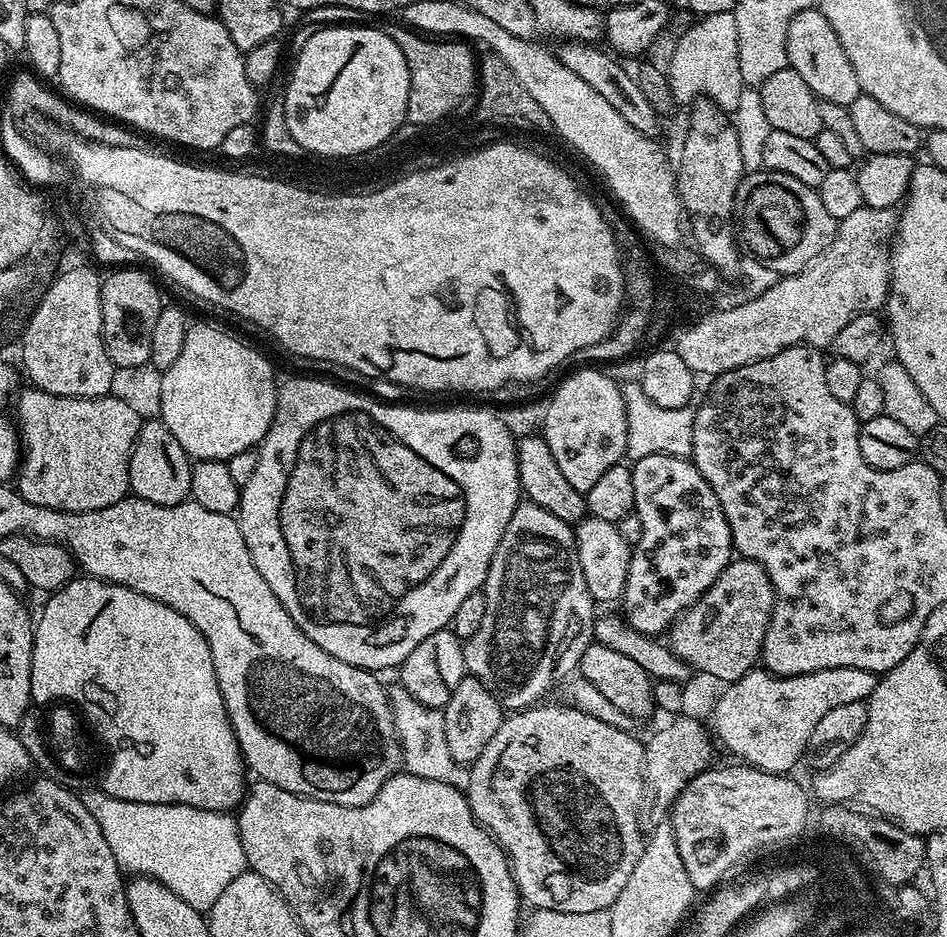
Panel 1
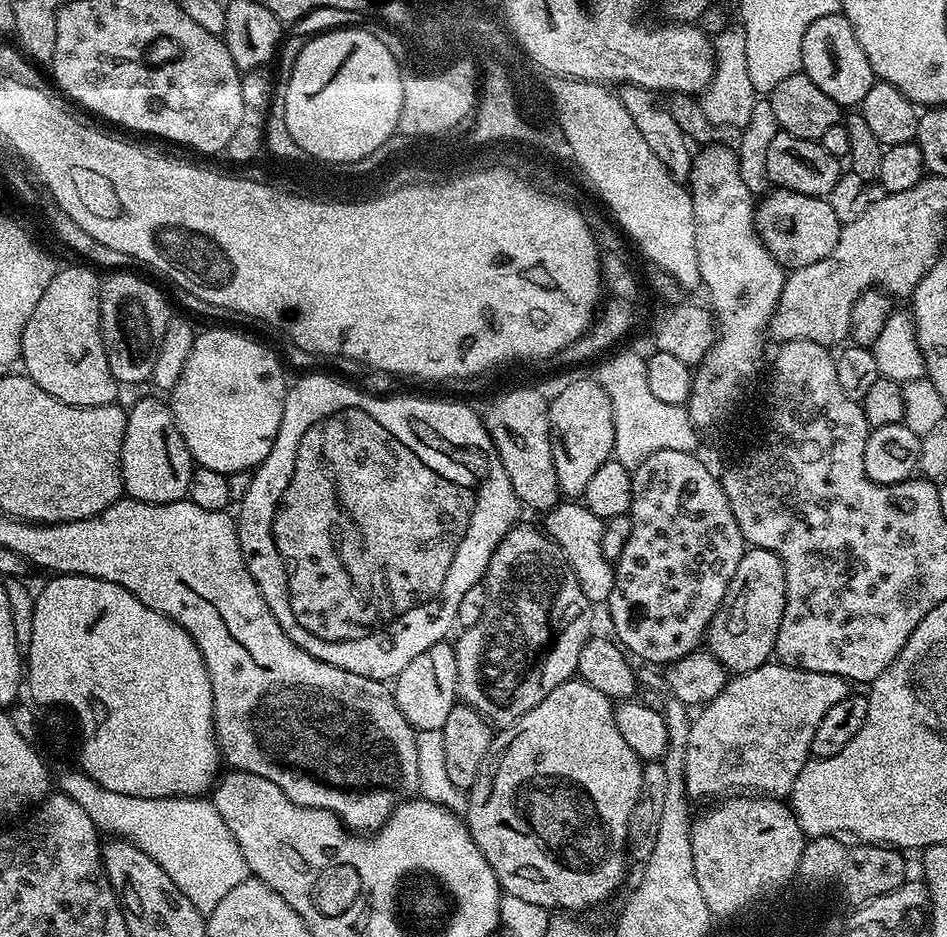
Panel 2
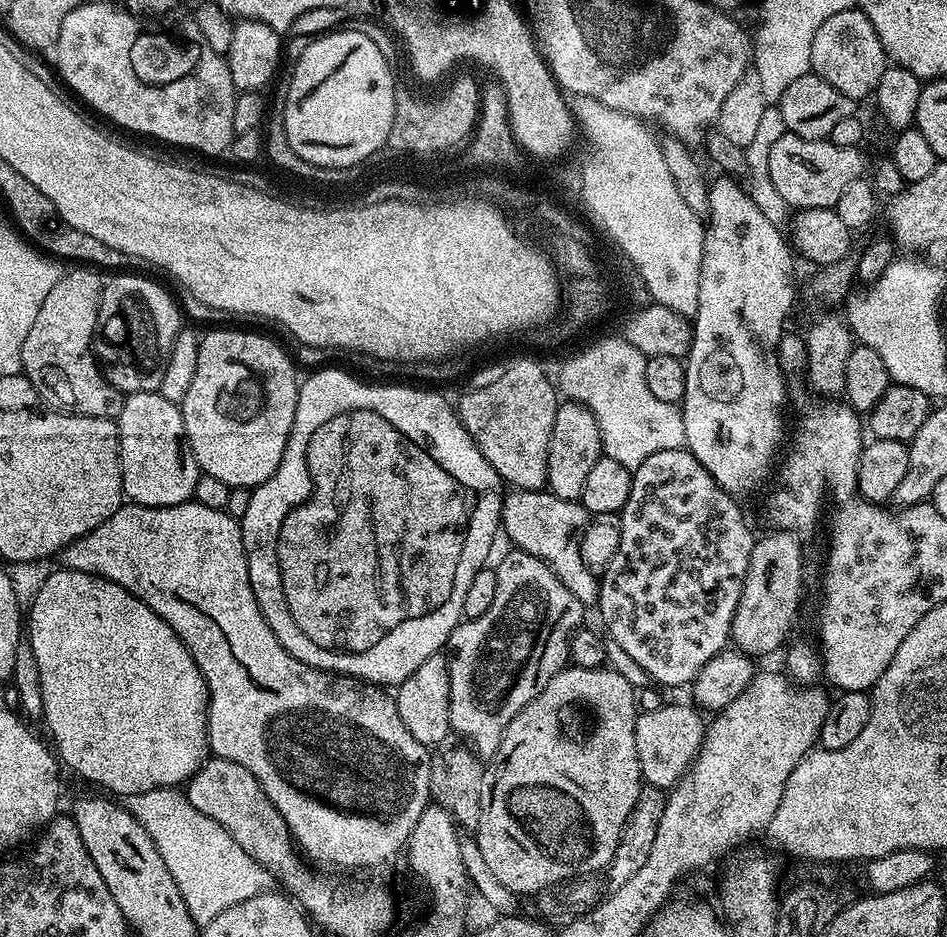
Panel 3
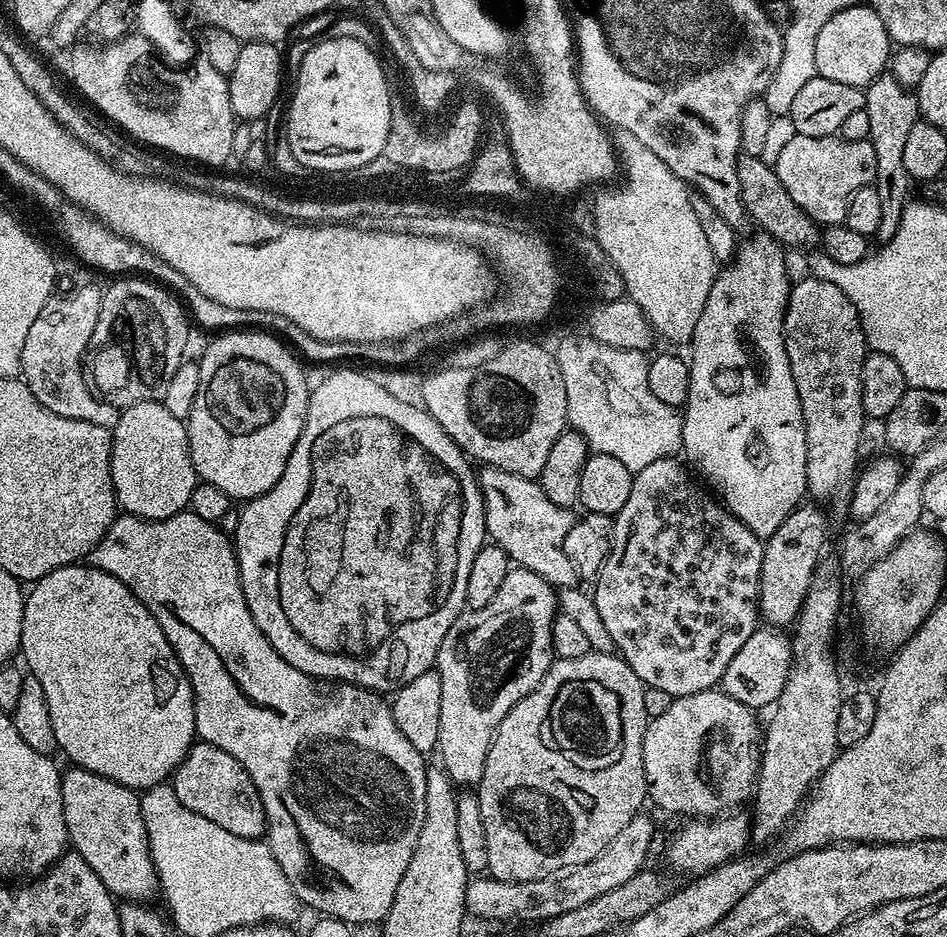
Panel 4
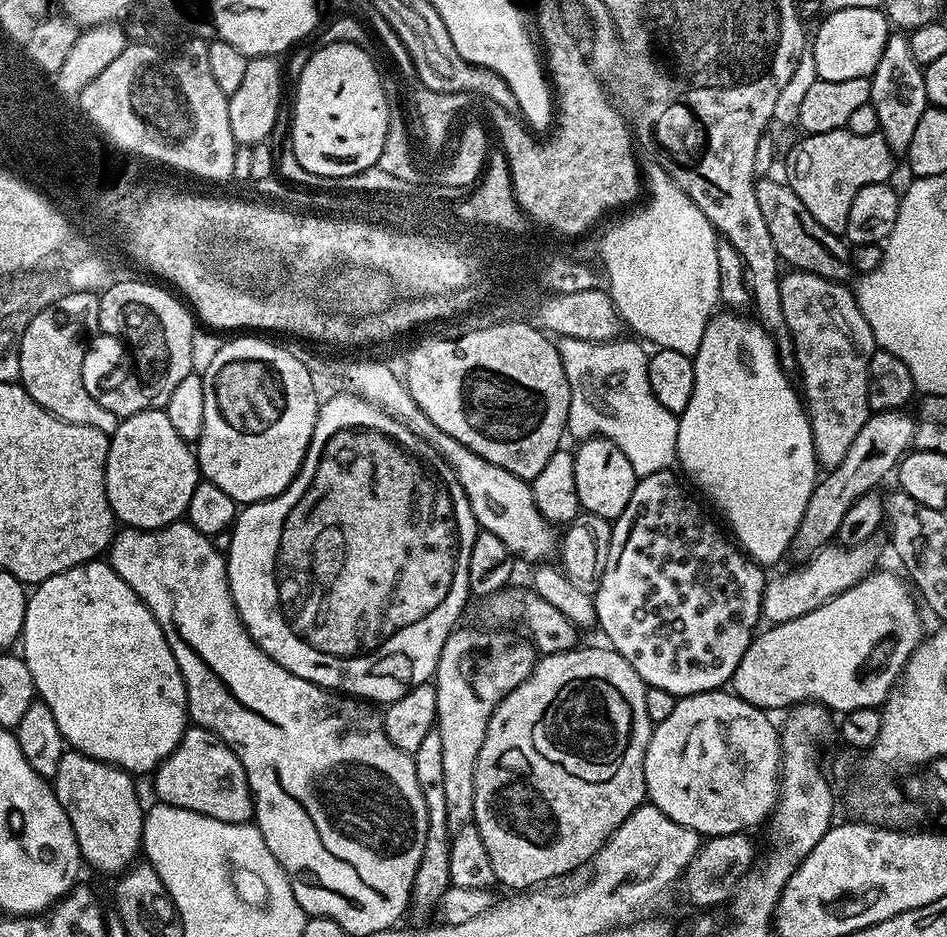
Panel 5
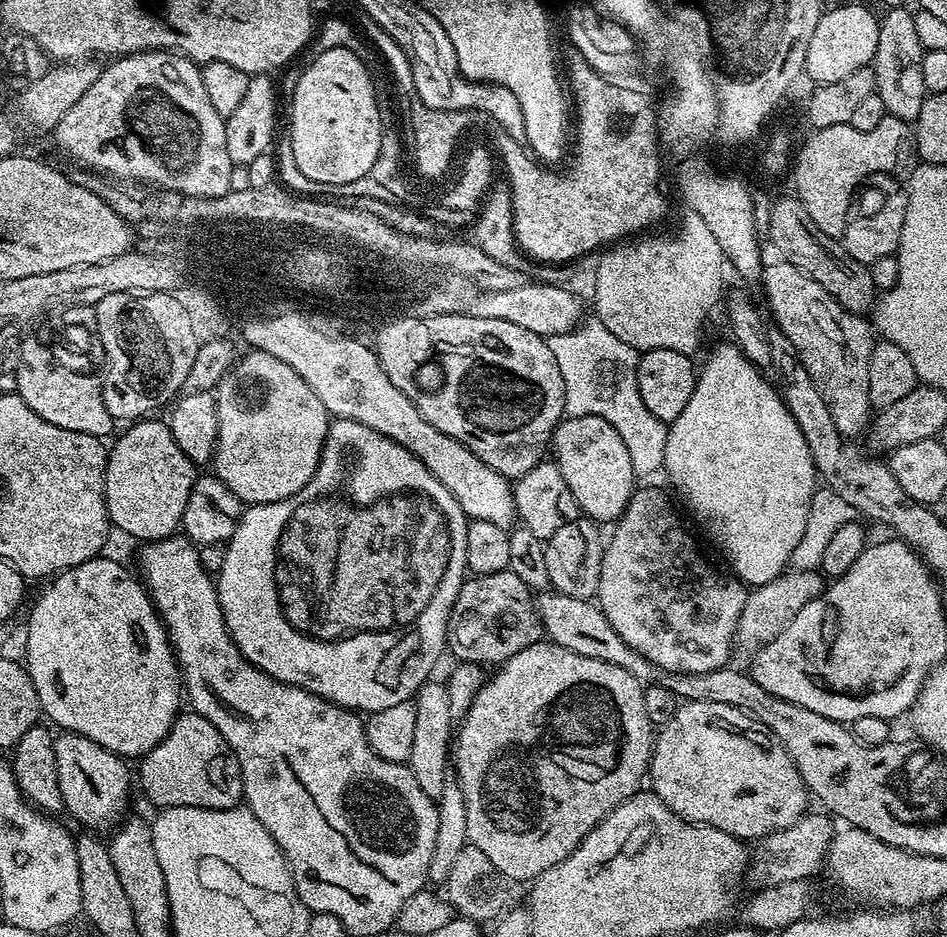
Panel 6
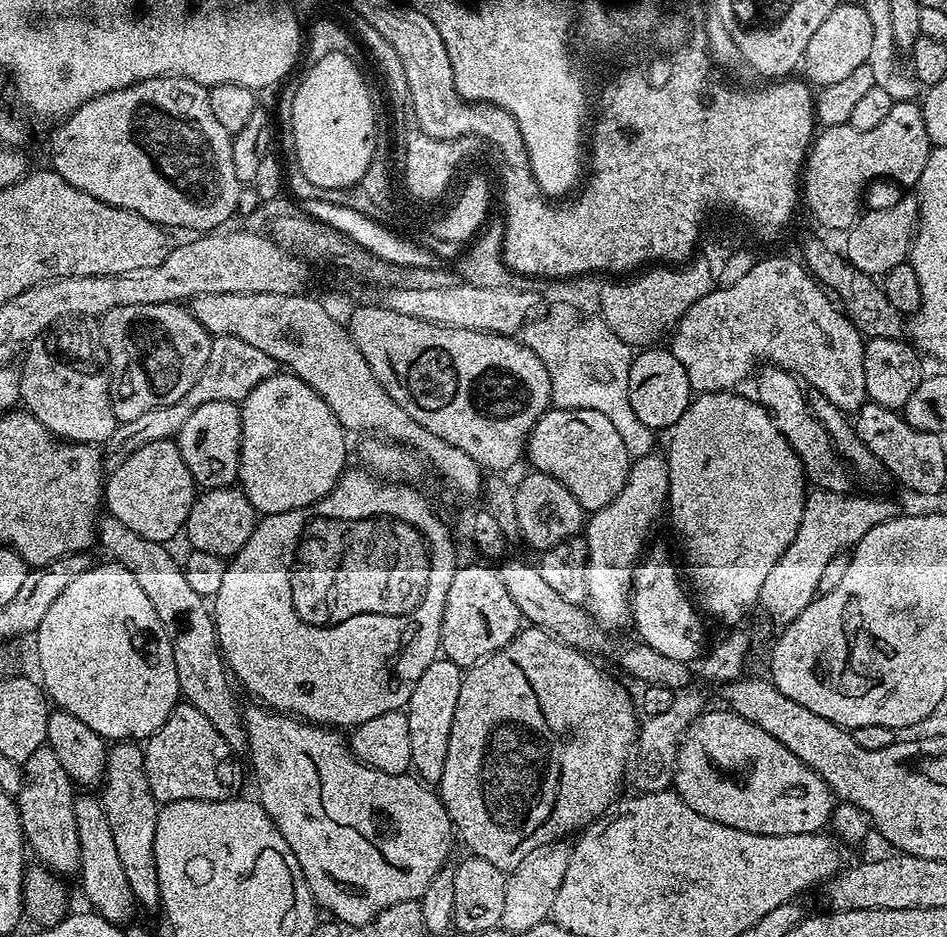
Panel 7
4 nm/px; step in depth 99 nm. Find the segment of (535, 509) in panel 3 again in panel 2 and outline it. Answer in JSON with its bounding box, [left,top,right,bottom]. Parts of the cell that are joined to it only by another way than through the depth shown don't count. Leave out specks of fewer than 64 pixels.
[542,502,614,606]

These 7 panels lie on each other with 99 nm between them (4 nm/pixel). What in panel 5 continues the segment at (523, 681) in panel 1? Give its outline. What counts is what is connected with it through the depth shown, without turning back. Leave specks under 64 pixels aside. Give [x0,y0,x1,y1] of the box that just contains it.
[434,627,538,833]

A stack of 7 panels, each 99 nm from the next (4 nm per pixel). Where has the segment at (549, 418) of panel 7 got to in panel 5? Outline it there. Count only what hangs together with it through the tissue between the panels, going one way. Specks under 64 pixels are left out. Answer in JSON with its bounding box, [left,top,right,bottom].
[574,436,637,522]

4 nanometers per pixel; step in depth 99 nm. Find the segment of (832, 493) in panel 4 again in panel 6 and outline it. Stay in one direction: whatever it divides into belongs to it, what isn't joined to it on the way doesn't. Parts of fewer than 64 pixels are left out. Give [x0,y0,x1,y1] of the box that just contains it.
[762,259,874,437]

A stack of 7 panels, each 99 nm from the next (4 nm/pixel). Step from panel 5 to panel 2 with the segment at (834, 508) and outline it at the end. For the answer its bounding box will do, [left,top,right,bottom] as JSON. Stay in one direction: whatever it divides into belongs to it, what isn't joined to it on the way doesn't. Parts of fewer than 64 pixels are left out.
[706,547,786,674]

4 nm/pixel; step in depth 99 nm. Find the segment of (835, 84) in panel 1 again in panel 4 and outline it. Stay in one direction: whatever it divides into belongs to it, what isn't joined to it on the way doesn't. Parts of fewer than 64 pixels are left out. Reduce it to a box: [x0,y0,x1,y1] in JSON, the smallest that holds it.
[814,2,894,89]

